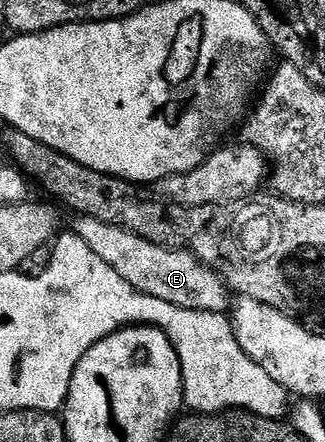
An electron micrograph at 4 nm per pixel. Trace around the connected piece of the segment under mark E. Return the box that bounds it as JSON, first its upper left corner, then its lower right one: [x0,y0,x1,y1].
[73,216,229,312]

